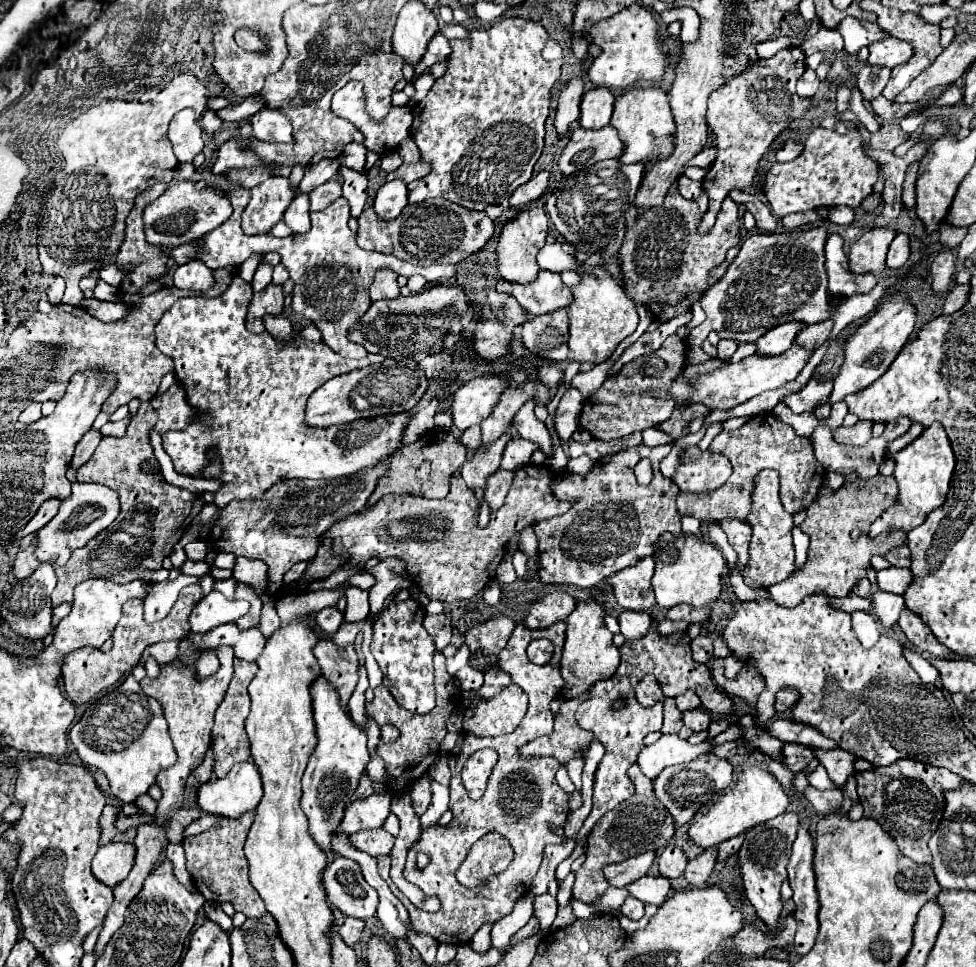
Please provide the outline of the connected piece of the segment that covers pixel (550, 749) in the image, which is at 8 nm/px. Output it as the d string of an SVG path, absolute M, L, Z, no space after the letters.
M580 695L578 699L568 699L560 705L560 711L554 715L554 731L548 736L542 736L530 741L530 745L524 745L520 753L524 758L532 756L556 757L560 763L566 763L572 757L584 755L588 751L590 741L594 739L592 733L580 729L574 721L574 713L578 705L588 695Z

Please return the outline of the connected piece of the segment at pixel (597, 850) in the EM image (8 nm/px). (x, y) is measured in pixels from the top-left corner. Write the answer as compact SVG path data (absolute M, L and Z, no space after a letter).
M640 767L628 769L628 777L634 783L634 795L620 805L616 805L612 811L602 815L590 835L586 837L588 849L586 849L586 861L584 865L576 871L576 881L572 895L584 903L592 903L602 897L602 893L608 889L608 881L604 881L604 865L608 863L620 863L632 855L644 853L644 851L658 851L664 849L664 845L672 839L674 835L674 819L668 813L668 809L656 801L654 795L654 785L648 777L640 773Z

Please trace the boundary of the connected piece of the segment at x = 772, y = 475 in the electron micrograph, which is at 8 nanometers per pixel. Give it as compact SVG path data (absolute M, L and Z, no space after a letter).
M764 469L754 479L752 489L752 509L746 517L746 523L752 527L750 541L750 559L742 571L744 583L752 589L768 587L784 581L794 571L794 547L792 547L792 515L784 511L780 495L778 495L778 473L772 469Z

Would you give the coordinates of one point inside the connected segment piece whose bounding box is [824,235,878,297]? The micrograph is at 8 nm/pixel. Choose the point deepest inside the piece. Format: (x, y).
(840, 281)

